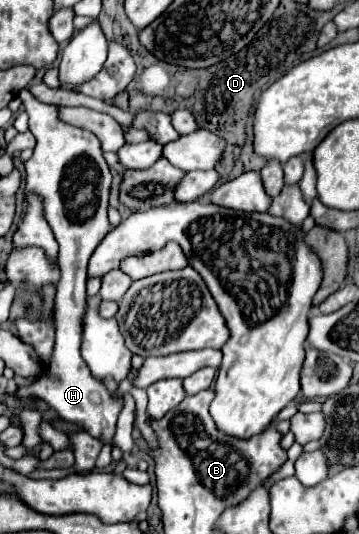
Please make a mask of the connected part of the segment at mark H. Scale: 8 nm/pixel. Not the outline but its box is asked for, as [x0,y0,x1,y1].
[16,90,123,460]

